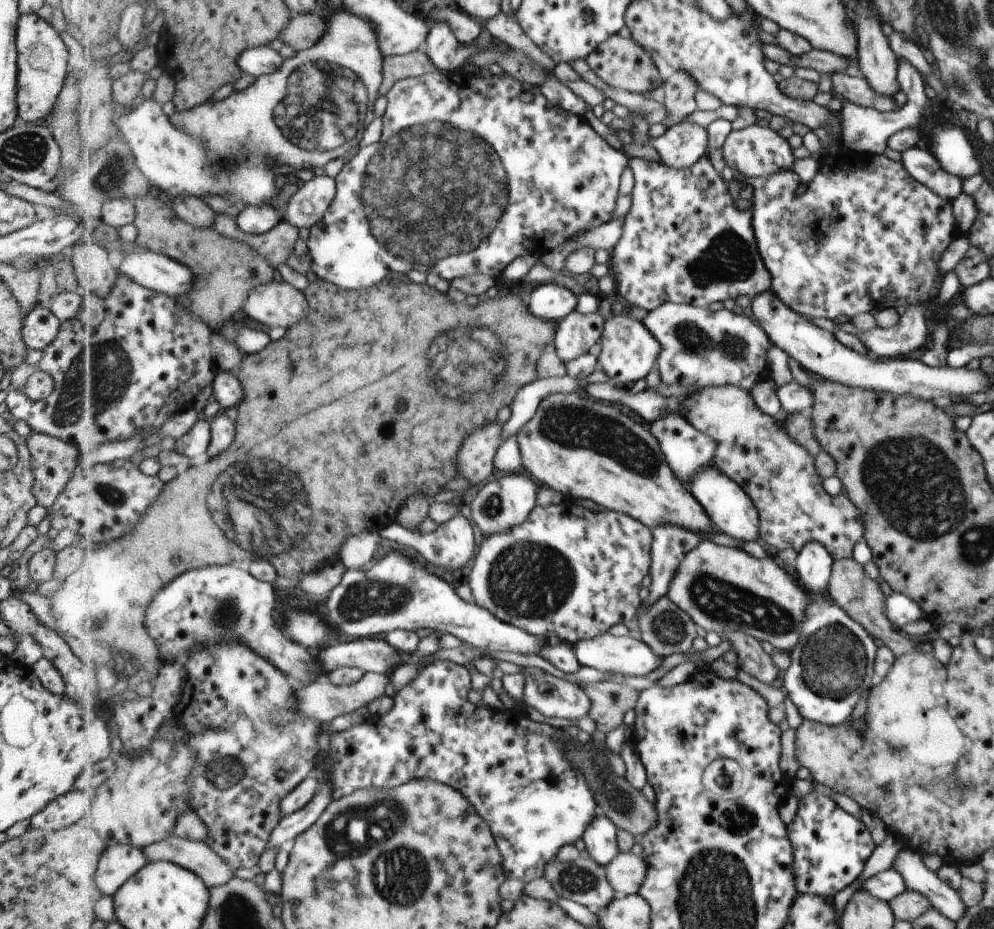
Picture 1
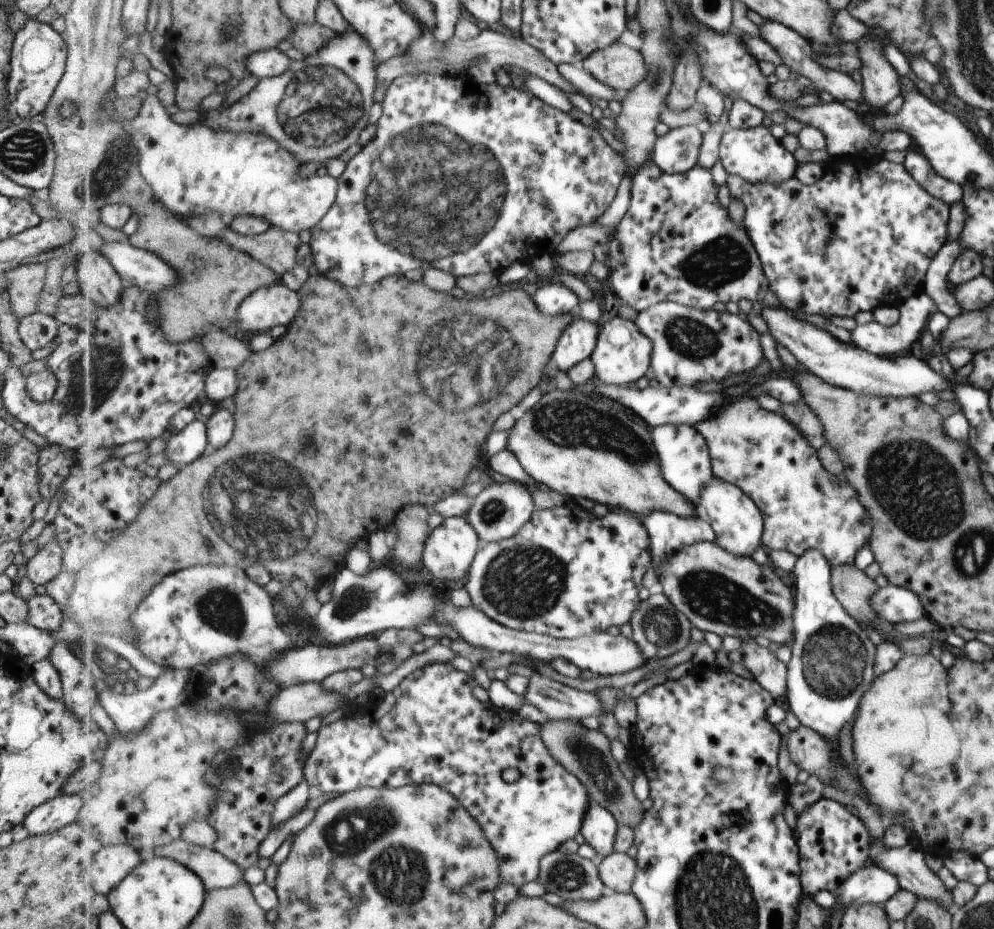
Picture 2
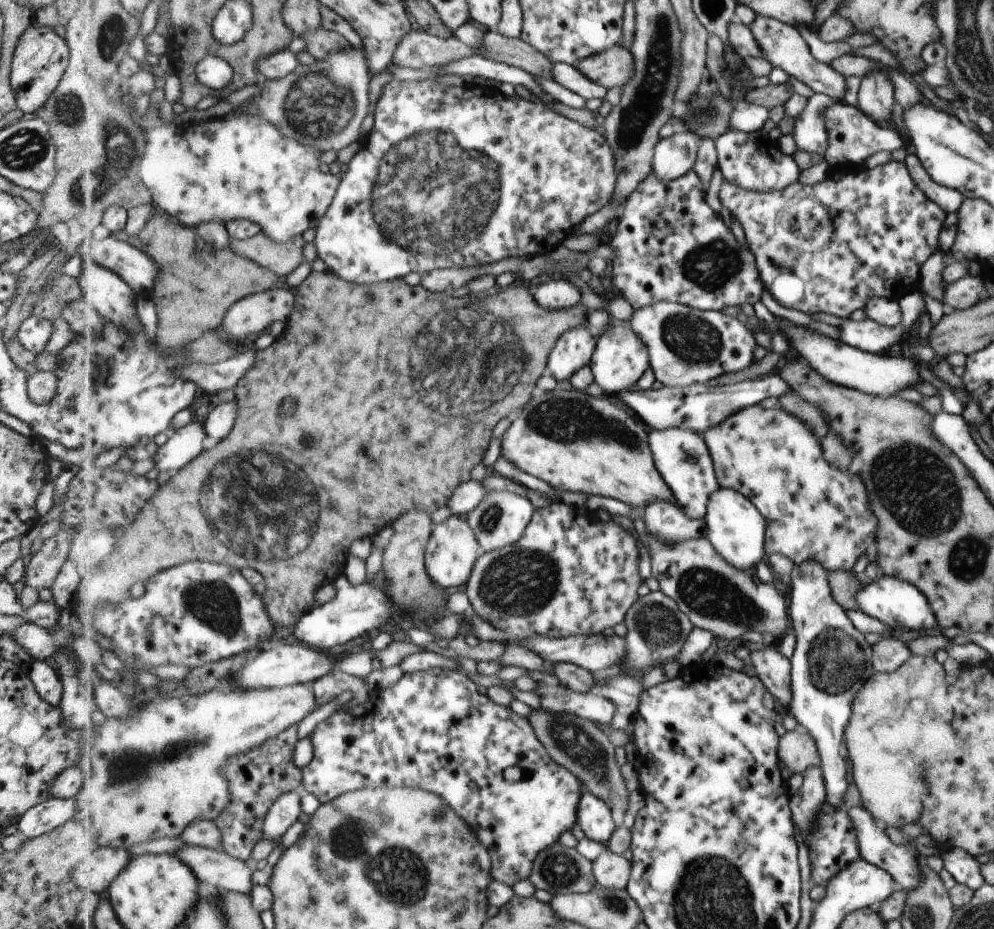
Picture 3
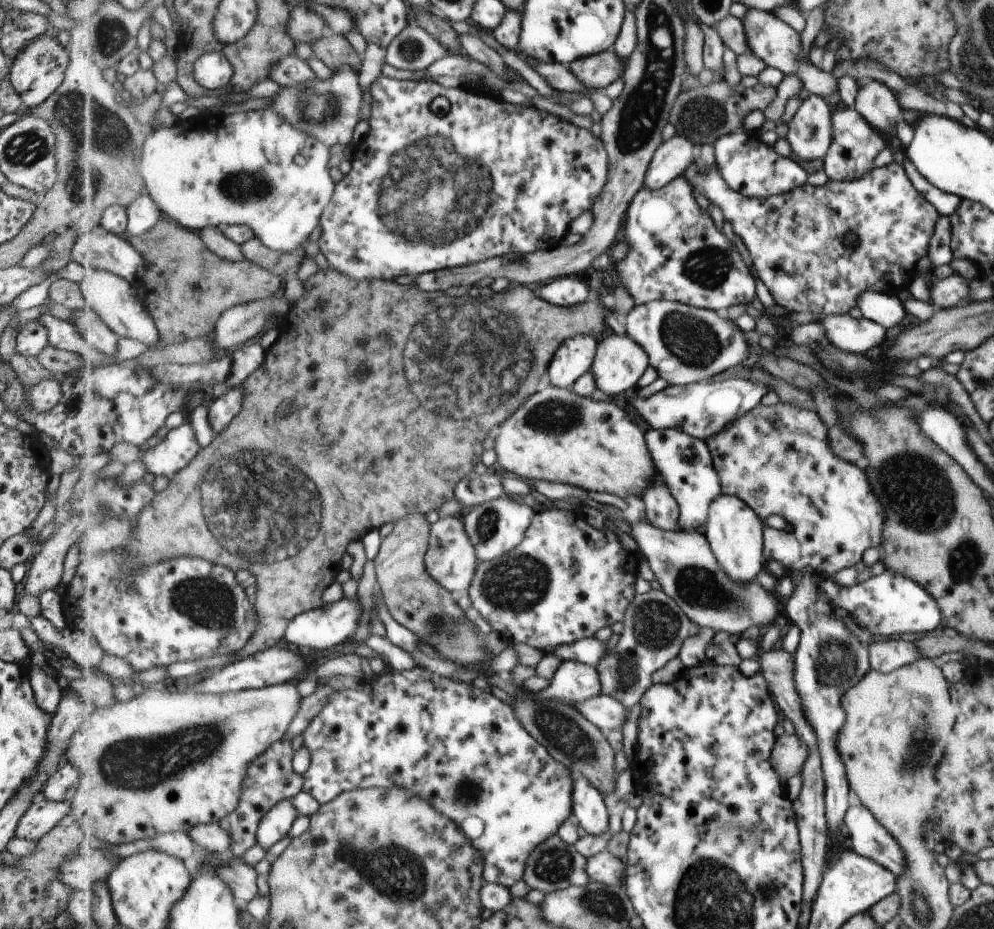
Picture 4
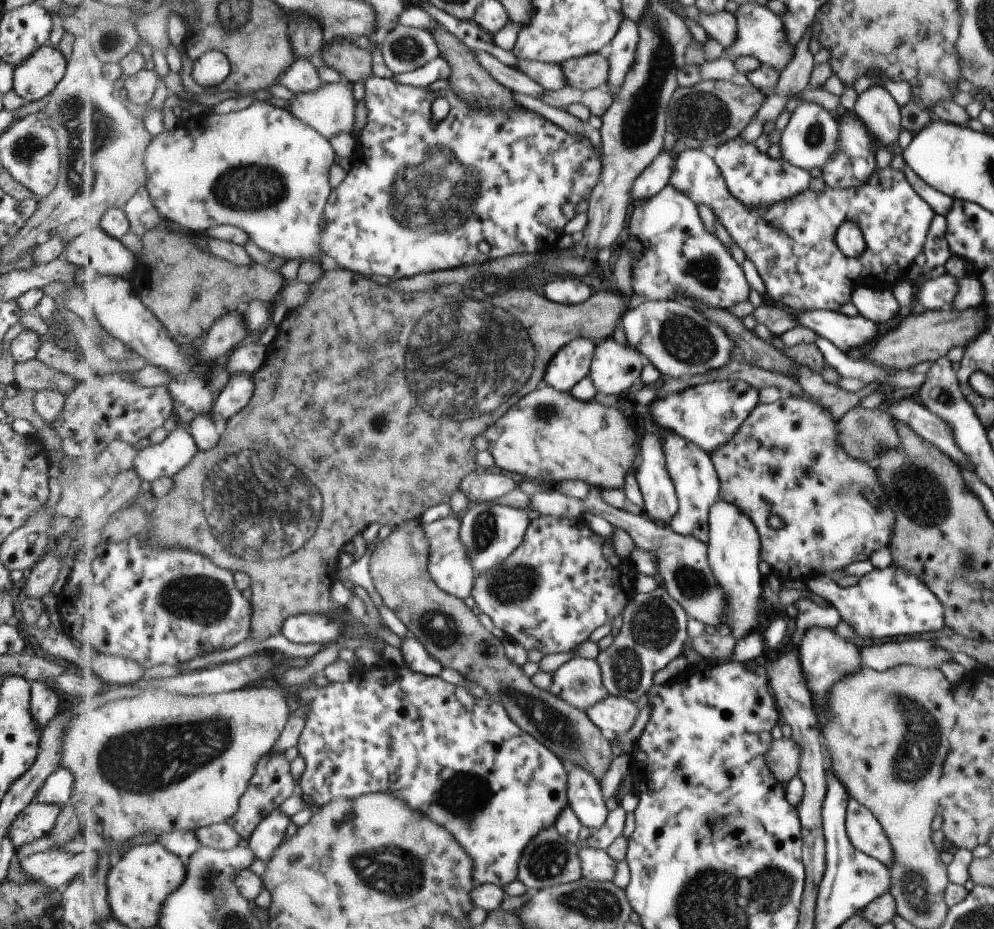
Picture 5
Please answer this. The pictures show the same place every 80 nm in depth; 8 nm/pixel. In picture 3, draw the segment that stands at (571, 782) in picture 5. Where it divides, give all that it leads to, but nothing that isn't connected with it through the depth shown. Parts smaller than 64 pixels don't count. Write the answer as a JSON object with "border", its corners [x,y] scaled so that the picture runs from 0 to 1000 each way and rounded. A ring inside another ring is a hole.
{"border":[[[589,848],[587,855],[581,870],[581,887],[591,902],[611,911],[621,891],[614,868]]]}

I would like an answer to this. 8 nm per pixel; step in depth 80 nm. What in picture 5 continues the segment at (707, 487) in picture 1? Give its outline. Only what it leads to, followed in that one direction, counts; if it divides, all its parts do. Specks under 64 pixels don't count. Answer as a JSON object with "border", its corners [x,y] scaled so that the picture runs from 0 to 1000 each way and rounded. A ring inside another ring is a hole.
{"border":[[[723,536],[714,547],[712,592],[714,608],[722,628],[732,642],[732,670],[735,684],[741,689],[758,680],[764,667],[764,644],[769,621],[764,617],[766,580],[762,567],[739,541]]]}

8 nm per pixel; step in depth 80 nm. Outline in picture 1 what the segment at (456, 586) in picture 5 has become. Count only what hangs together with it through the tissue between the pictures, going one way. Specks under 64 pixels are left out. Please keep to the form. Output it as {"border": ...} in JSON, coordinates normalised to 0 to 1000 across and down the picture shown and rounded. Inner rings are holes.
{"border":[[[469,550],[458,554],[454,560],[443,564],[438,572],[424,575],[420,572],[412,572],[399,563],[393,563],[381,571],[381,577],[388,582],[397,582],[407,589],[416,590],[422,594],[432,607],[450,614],[462,614],[466,611],[480,594],[480,581],[476,573],[476,562],[473,560]]]}

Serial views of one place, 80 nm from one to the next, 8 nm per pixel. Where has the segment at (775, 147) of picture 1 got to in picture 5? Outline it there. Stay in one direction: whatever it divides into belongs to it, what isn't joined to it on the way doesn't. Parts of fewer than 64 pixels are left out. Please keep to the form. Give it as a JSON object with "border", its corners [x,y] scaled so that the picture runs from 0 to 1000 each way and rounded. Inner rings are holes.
{"border":[[[745,145],[723,156],[718,171],[726,183],[733,205],[748,221],[758,224],[771,223],[803,210],[812,202],[815,192],[811,183],[795,178],[790,171],[776,171],[771,165],[766,165]]]}

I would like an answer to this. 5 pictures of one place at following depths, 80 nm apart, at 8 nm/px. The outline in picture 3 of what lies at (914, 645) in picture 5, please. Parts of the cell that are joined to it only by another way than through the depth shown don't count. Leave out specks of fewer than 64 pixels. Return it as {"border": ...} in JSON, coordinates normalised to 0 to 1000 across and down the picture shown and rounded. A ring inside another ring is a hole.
{"border":[[[899,686],[887,687],[877,693],[877,720],[880,724],[895,724],[916,706],[914,699]]]}

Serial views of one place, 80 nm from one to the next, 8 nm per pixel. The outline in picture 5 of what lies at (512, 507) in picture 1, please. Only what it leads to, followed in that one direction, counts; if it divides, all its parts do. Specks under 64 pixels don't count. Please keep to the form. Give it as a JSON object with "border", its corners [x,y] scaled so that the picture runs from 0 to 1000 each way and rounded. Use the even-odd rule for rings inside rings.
{"border":[[[494,539],[474,543],[463,554],[463,576],[475,601],[479,618],[492,616],[512,601],[528,581],[537,553],[532,548],[515,547]]]}

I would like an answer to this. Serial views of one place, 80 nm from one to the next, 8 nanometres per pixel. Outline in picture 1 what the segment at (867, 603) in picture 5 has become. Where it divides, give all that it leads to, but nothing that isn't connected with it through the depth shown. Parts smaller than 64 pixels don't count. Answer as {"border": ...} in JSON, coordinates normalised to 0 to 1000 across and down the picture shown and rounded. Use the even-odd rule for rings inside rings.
{"border":[[[900,637],[895,642],[891,642],[889,649],[891,667],[903,678],[909,672],[914,672],[914,670],[921,670],[931,664],[924,649],[906,637]]]}

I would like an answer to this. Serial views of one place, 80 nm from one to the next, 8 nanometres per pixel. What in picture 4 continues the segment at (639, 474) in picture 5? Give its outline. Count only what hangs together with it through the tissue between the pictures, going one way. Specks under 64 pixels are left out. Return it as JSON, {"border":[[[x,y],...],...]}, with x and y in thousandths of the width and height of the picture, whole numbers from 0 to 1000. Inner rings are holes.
{"border":[[[660,508],[658,521],[648,531],[647,539],[650,560],[655,565],[668,572],[687,572],[683,564],[683,541],[663,508]]]}

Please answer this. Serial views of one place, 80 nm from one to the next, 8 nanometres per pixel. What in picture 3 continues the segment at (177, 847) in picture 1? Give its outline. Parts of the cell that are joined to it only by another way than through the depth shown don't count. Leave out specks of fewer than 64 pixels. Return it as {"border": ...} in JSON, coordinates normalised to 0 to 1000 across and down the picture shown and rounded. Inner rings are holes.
{"border":[[[186,910],[177,919],[188,929],[204,952],[216,954],[220,960],[240,959],[253,961],[255,929],[234,924],[226,916],[198,910]]]}

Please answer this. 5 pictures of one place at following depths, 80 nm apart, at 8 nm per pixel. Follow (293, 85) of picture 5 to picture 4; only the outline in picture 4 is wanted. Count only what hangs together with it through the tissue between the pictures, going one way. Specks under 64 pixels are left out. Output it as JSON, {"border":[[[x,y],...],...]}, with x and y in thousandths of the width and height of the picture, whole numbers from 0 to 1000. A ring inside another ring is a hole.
{"border":[[[295,55],[293,58],[284,62],[284,67],[278,67],[273,72],[272,84],[277,87],[281,93],[305,93],[306,88],[319,83],[317,76],[312,72],[308,64],[303,64]]]}

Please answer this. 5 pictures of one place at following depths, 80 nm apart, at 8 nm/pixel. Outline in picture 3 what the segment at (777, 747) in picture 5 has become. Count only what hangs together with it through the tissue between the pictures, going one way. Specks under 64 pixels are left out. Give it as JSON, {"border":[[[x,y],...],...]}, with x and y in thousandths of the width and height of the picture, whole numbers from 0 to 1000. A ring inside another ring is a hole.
{"border":[[[807,783],[791,787],[784,798],[783,815],[785,821],[798,832],[807,832],[810,828],[824,826],[826,817],[819,793]]]}

